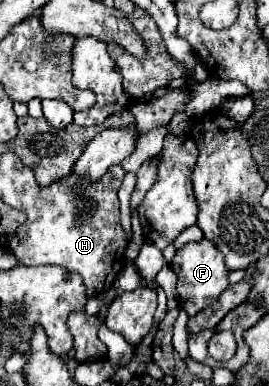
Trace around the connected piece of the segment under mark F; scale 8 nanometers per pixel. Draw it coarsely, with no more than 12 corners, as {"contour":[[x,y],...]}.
{"contour":[[206,238],[178,250],[180,308],[194,316],[230,286],[230,270]]}

